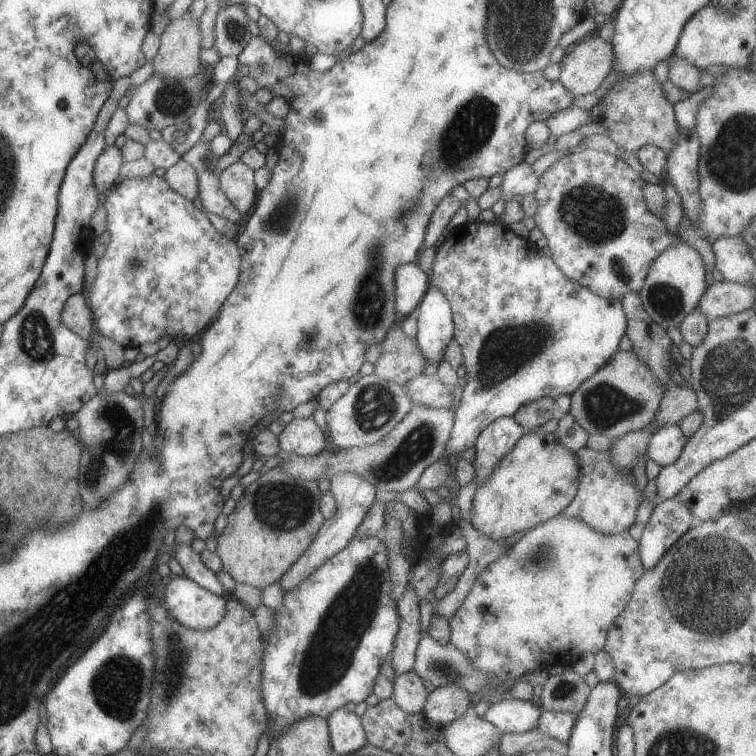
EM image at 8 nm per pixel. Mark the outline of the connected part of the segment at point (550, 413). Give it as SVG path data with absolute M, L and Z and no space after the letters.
M544 397L522 405L513 416L526 432L537 430L551 418L558 417L558 406L553 398Z

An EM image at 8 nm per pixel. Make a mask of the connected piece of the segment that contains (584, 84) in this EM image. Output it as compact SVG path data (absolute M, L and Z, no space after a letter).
M600 36L571 46L563 56L559 81L575 95L598 90L612 70L615 52L612 43Z

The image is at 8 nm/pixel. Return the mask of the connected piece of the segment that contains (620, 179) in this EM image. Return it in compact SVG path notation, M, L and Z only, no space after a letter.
M594 149L560 157L539 178L534 194L538 206L533 218L547 238L553 261L570 280L606 300L617 301L628 292L638 293L660 253L681 242L680 236L671 233L667 224L649 209L644 198L645 184L624 159Z

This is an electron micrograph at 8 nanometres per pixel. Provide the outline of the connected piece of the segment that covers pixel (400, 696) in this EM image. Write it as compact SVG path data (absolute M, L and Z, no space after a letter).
M415 669L400 675L393 684L393 699L407 713L419 713L426 704L429 693L424 687L423 678Z

